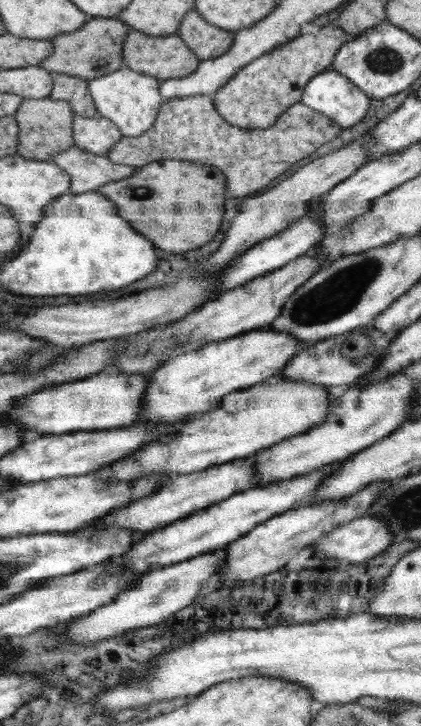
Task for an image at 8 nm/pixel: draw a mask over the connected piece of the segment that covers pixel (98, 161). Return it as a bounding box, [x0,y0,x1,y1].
[52,146,137,194]

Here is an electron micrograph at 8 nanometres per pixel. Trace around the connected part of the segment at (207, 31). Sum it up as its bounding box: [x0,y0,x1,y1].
[176,12,234,61]

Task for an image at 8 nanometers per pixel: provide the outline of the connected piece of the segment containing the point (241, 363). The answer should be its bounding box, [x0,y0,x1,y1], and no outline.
[134,328,310,424]

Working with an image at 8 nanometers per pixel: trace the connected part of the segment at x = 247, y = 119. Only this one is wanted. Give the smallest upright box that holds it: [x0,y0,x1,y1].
[214,27,355,128]

